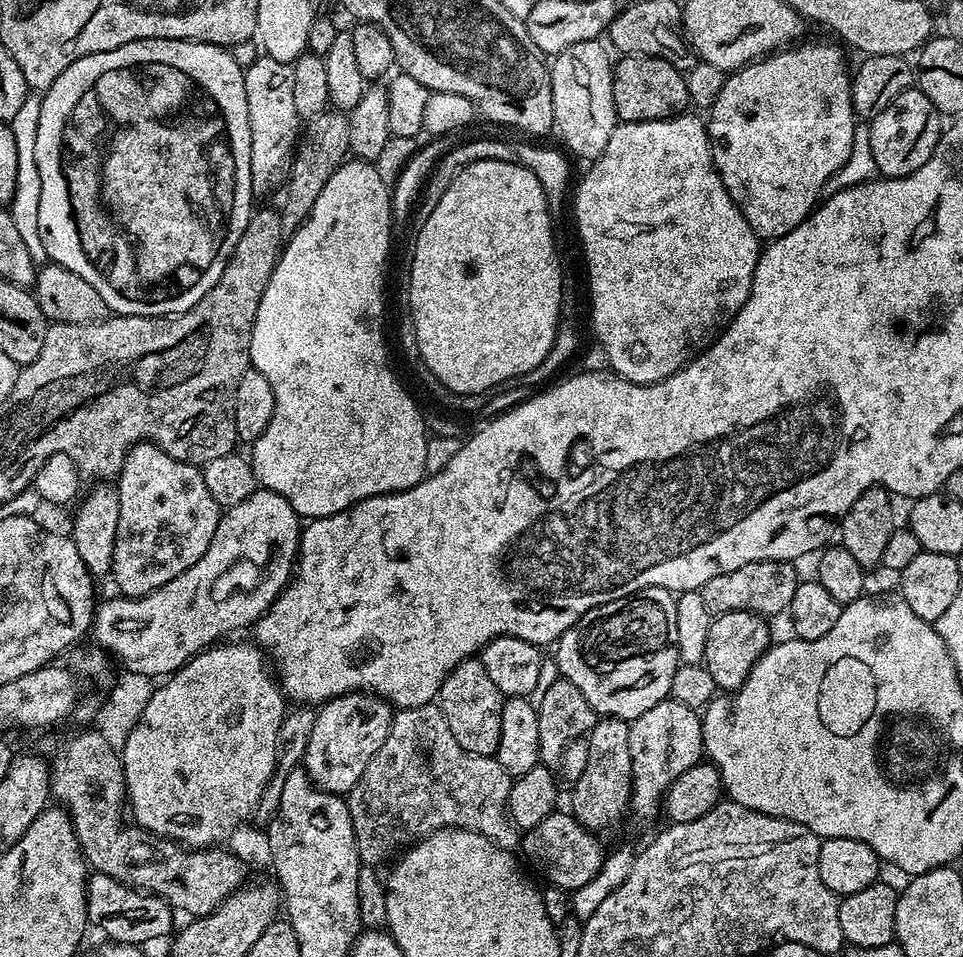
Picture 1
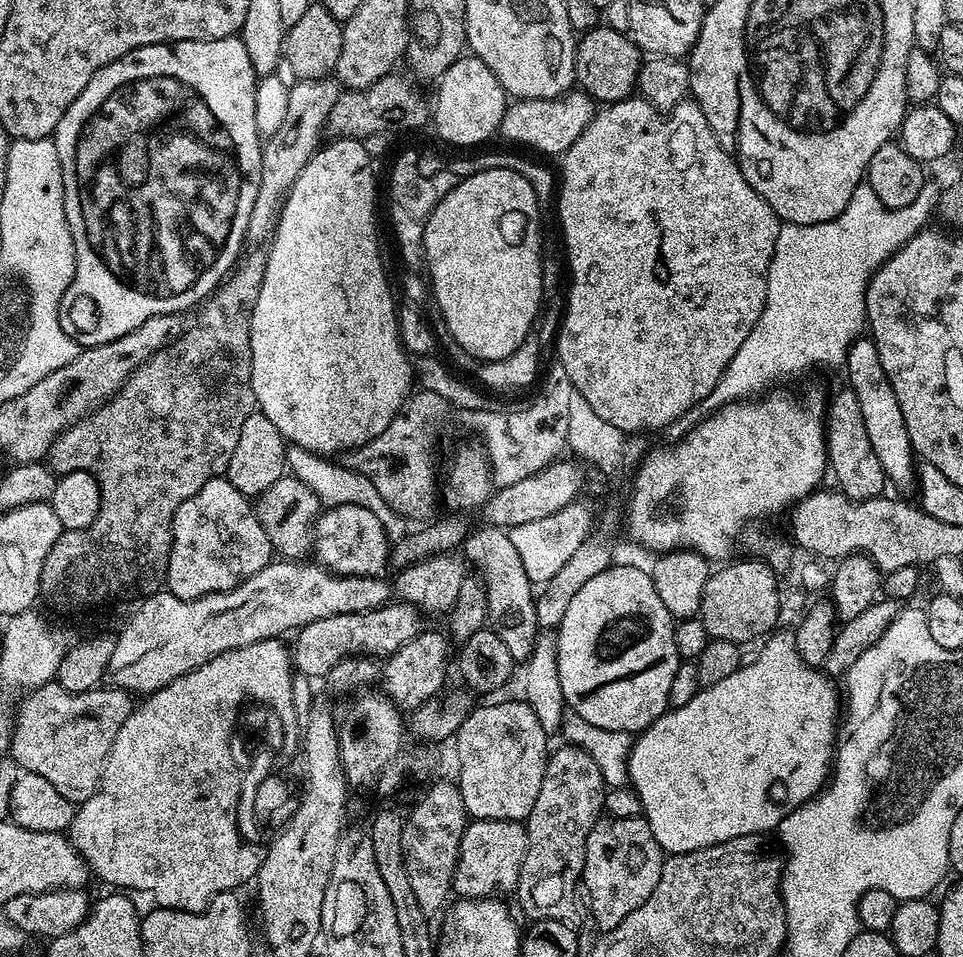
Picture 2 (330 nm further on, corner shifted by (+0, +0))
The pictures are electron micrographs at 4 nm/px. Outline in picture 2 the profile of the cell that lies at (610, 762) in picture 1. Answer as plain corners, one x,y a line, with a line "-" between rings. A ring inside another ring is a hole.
601,818
590,830
584,847
583,891
588,891
588,904
596,919
597,929
618,926
626,914
634,914
658,886
666,853
654,838
648,821
643,818
613,820

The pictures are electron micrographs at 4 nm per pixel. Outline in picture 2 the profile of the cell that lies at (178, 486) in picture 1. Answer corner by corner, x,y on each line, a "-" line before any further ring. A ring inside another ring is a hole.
217,478
206,482
198,494
186,498
182,506
172,516
172,545
168,559
167,591
183,600
202,598
215,592
229,592
237,588
243,580
258,574
266,565
273,563
274,549
262,522
258,522
256,509
249,497
242,495
227,478

